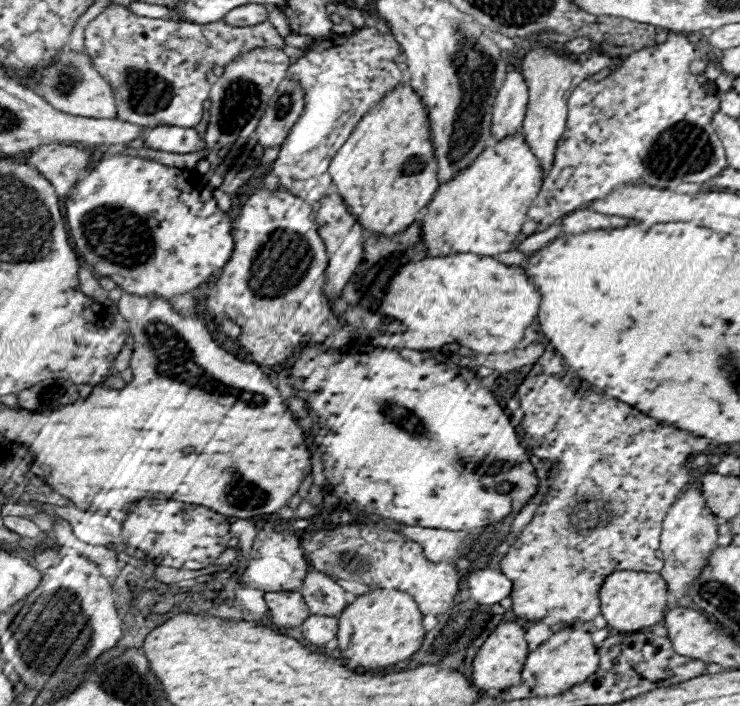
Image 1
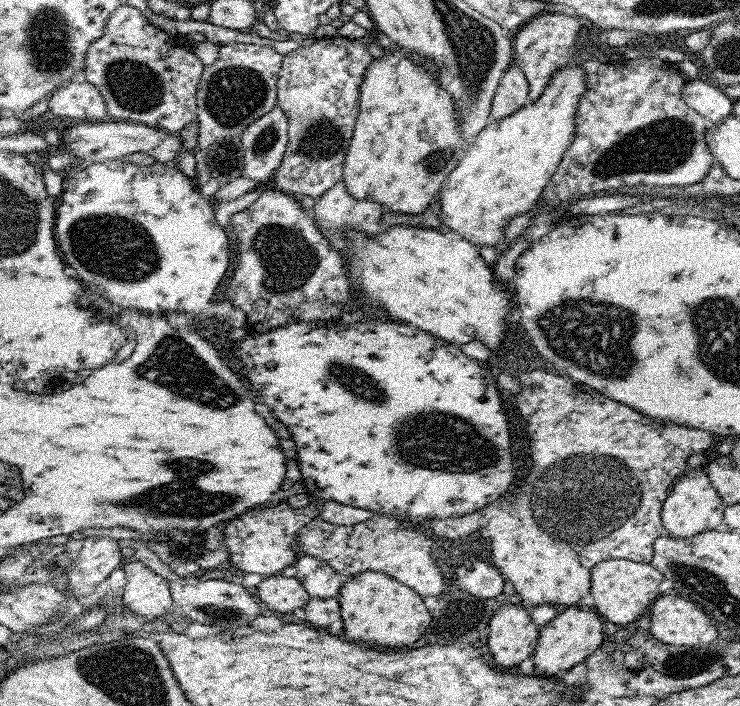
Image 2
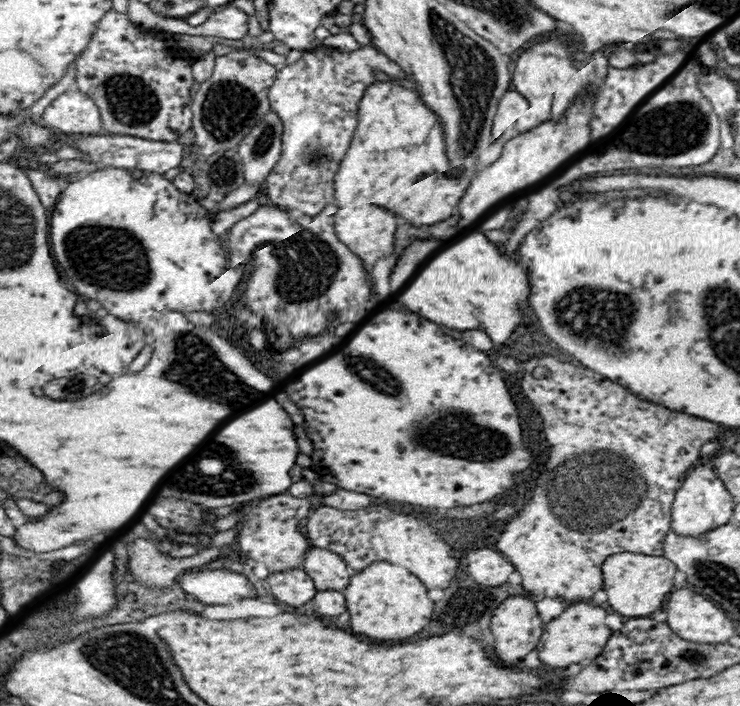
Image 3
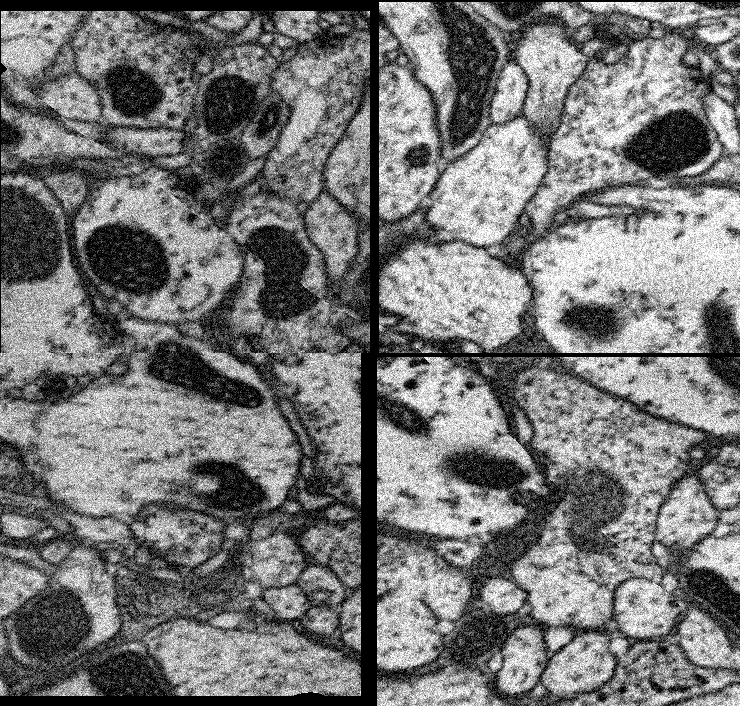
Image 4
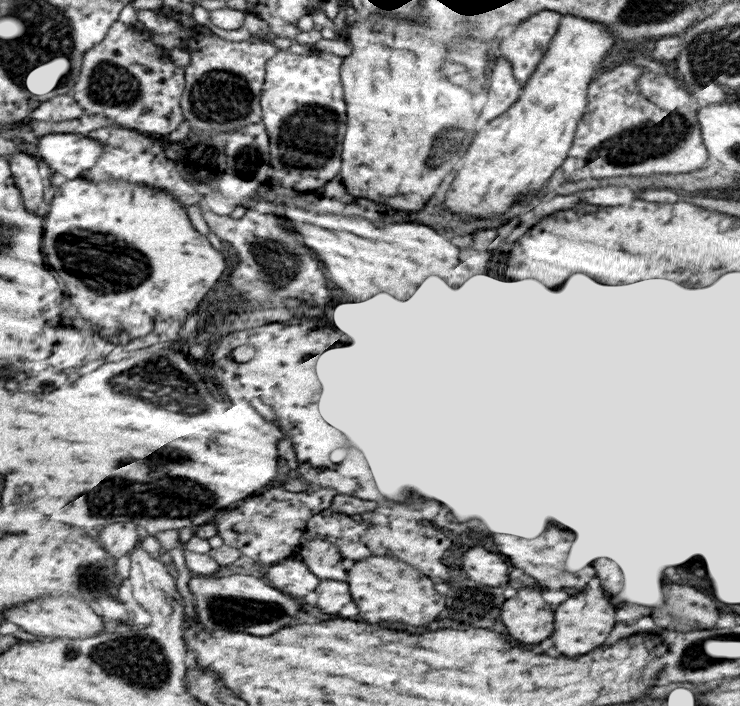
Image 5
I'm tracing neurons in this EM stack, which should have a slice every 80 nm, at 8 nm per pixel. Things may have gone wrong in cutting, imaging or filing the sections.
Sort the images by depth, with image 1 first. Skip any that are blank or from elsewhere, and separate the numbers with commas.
1, 4, 3, 2, 5

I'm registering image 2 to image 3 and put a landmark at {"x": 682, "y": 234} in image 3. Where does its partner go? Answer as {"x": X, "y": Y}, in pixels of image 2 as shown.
{"x": 680, "y": 253}

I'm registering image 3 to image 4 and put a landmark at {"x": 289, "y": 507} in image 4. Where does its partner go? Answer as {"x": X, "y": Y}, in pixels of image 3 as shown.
{"x": 295, "y": 495}

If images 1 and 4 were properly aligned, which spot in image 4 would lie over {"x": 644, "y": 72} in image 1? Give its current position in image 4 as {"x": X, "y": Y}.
{"x": 642, "y": 65}

